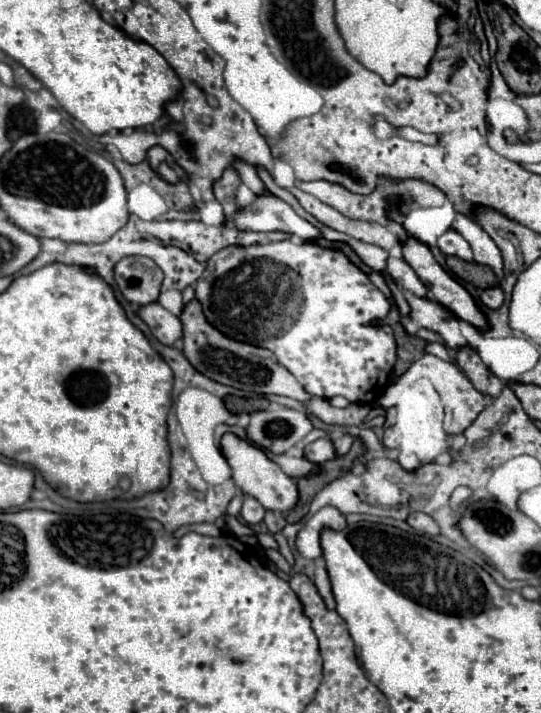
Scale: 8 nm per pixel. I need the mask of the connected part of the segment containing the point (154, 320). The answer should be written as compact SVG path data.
M151 302L147 306L141 306L137 310L137 314L149 326L149 330L153 332L153 336L159 342L163 342L167 346L173 346L175 340L181 338L181 322L179 322L179 318L175 314L167 312L161 304Z

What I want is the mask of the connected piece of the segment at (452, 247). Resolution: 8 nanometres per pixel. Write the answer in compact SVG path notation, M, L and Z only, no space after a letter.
M453 228L438 238L437 246L447 256L459 256L461 260L467 260L467 262L473 260L473 252L471 252L469 242Z

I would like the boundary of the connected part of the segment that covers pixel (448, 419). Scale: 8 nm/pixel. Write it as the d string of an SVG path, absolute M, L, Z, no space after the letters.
M425 354L421 360L417 360L411 370L421 370L421 374L425 374L435 390L439 392L441 400L443 400L443 406L445 406L445 432L447 434L461 434L477 416L479 412L483 412L485 408L485 396L475 390L475 386L467 380L467 376L451 362L445 362L433 354Z

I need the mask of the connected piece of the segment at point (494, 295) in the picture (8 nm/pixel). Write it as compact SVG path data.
M497 284L495 288L485 288L479 298L481 298L481 302L483 302L485 306L489 306L489 308L499 308L499 306L503 304L503 300L505 300L503 290L501 290L499 284Z

